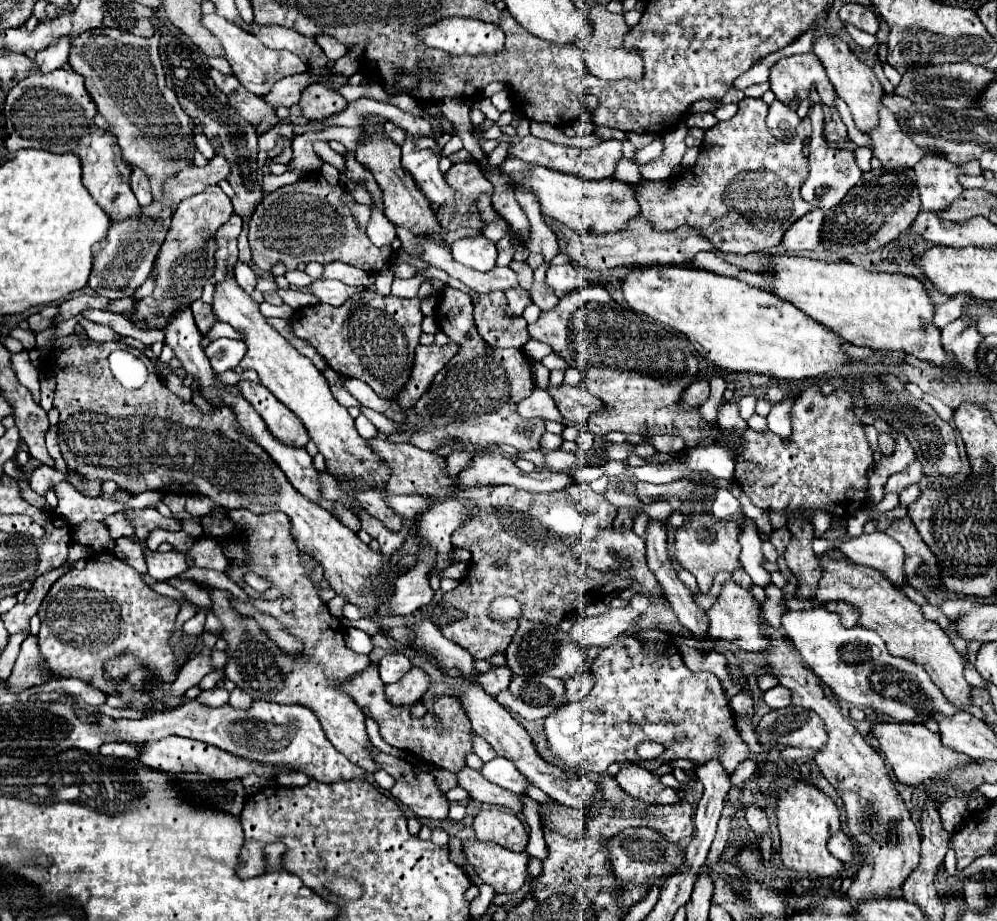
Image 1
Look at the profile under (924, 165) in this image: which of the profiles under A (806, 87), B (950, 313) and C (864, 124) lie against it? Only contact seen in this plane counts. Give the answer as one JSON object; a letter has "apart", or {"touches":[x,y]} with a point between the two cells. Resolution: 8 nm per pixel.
{"A":"apart","B":"apart","C":"apart"}

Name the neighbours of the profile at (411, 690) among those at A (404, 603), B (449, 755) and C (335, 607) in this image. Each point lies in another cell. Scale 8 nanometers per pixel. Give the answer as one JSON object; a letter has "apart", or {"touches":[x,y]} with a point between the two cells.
{"A":"apart","B":{"touches":[389,702]},"C":"apart"}

